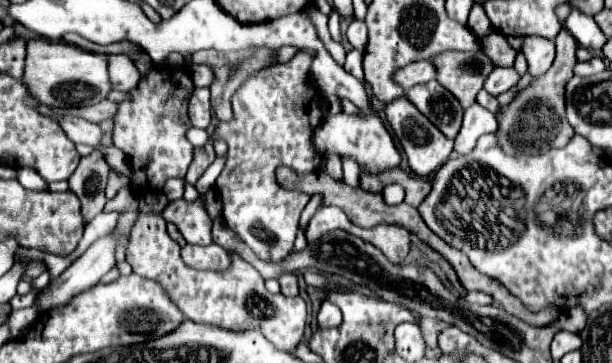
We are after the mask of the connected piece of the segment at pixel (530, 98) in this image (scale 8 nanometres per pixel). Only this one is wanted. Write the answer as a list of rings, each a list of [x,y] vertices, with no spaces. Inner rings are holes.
[[[561,30],[555,38],[555,44],[557,58],[553,66],[543,76],[533,78],[529,86],[519,90],[515,98],[509,104],[503,104],[497,112],[499,130],[495,134],[499,136],[499,146],[503,148],[503,152],[509,152],[509,156],[535,156],[549,152],[553,148],[563,148],[575,134],[575,130],[571,128],[571,124],[567,124],[565,118],[563,88],[567,86],[567,80],[571,80],[573,76],[573,66],[577,62],[577,42],[567,30]]]

